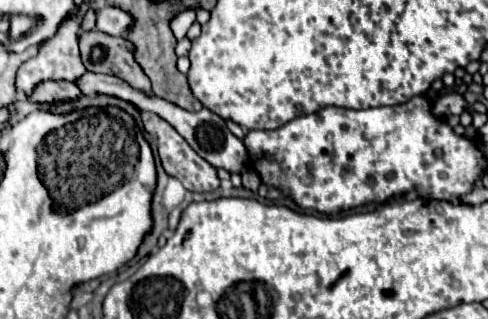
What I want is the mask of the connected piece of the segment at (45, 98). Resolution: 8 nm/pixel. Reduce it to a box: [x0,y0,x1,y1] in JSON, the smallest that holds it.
[30,80,82,104]

